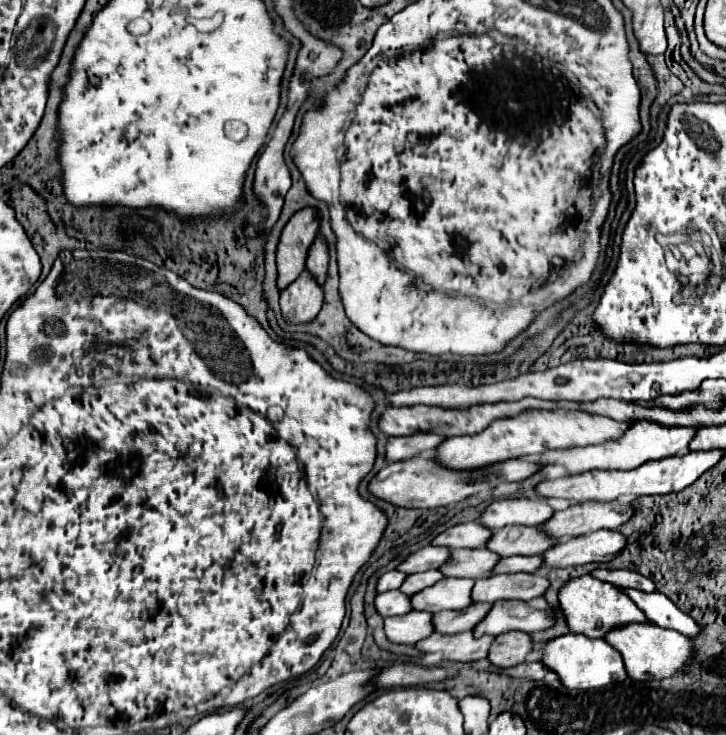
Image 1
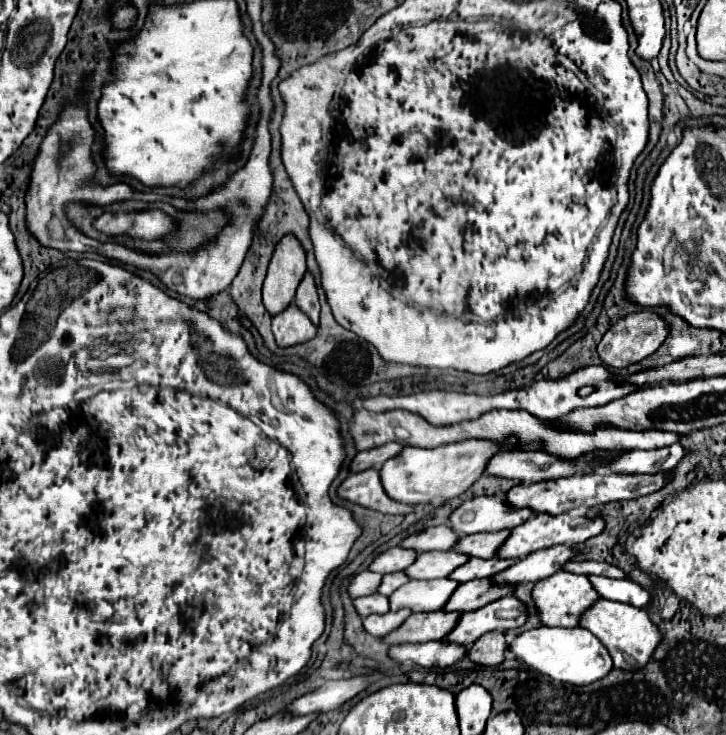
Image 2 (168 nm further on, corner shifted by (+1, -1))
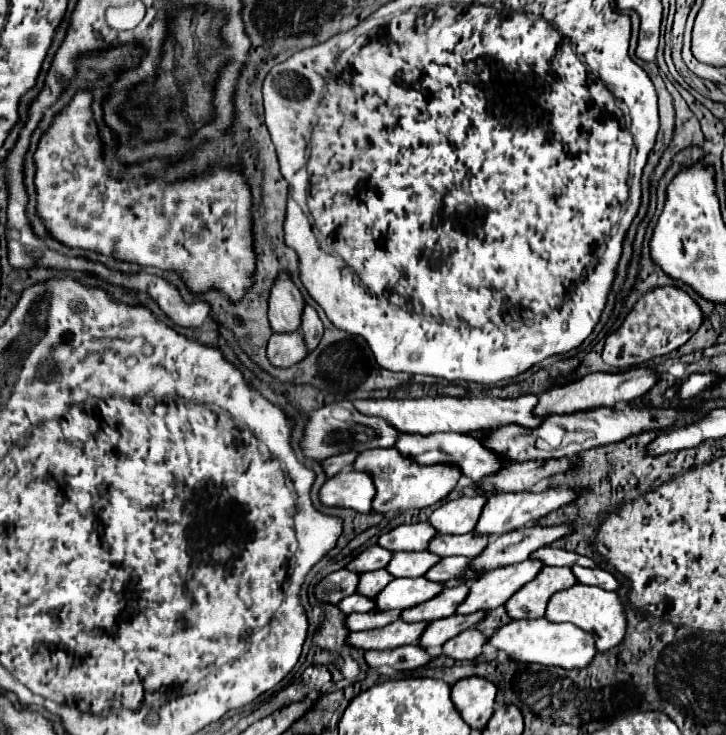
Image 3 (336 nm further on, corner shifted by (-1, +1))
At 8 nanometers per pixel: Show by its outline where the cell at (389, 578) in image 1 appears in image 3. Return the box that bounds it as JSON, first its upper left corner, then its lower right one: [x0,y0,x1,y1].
[314,570,358,604]

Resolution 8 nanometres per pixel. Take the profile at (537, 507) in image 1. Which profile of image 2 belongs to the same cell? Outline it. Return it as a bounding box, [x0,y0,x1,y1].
[450,496,534,534]

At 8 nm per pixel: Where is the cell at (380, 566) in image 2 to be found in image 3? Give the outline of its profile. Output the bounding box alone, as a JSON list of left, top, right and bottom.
[346,546,392,572]

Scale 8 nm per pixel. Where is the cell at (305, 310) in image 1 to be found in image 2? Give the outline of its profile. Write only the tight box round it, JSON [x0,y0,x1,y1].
[272,302,316,346]

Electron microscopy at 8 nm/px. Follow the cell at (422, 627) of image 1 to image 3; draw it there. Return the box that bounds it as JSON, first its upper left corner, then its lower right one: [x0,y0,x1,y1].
[344,610,400,630]

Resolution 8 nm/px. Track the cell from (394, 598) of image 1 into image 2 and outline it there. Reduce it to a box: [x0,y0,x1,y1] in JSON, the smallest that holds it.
[354,594,390,618]

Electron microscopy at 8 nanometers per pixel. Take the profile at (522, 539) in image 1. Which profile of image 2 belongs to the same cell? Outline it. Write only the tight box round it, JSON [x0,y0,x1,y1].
[454,530,510,558]

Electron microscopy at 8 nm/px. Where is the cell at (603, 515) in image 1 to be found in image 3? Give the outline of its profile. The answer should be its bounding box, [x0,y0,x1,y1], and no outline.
[472,524,572,572]

